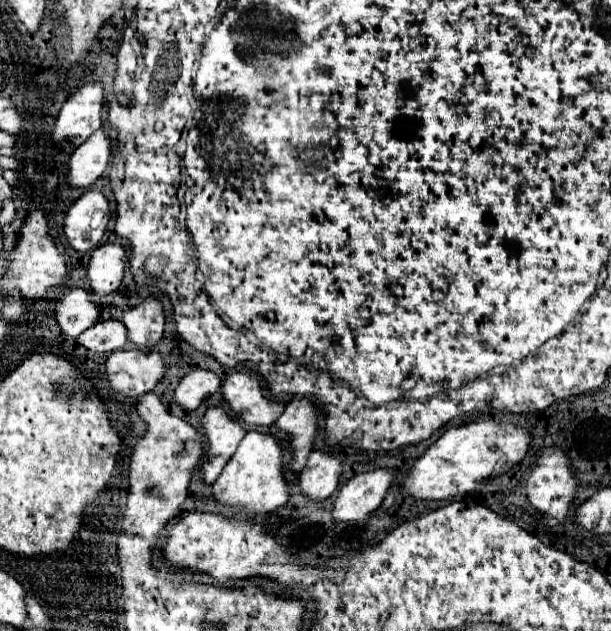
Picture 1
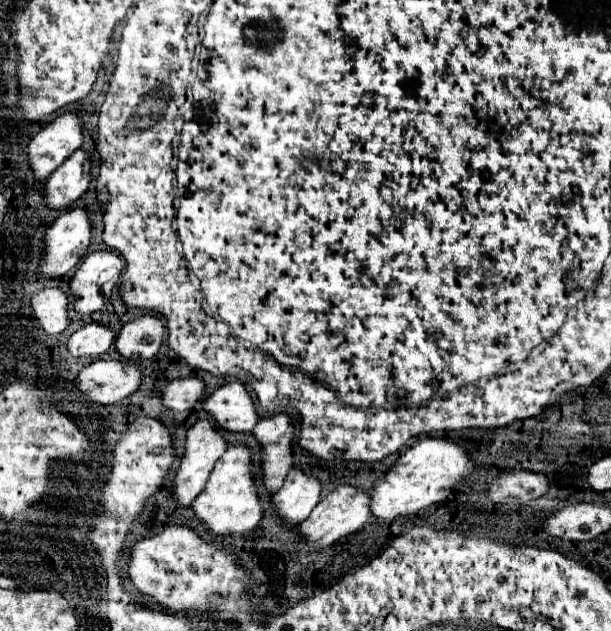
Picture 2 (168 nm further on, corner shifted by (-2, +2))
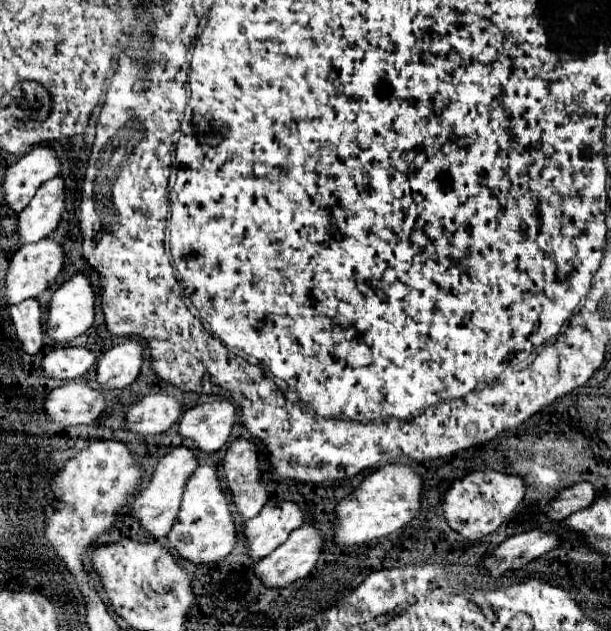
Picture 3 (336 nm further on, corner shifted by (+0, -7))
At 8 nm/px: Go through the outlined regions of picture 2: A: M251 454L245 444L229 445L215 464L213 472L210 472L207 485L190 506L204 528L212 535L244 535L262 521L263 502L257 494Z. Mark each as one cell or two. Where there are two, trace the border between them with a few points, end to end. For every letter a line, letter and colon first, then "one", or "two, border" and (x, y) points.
A: one

